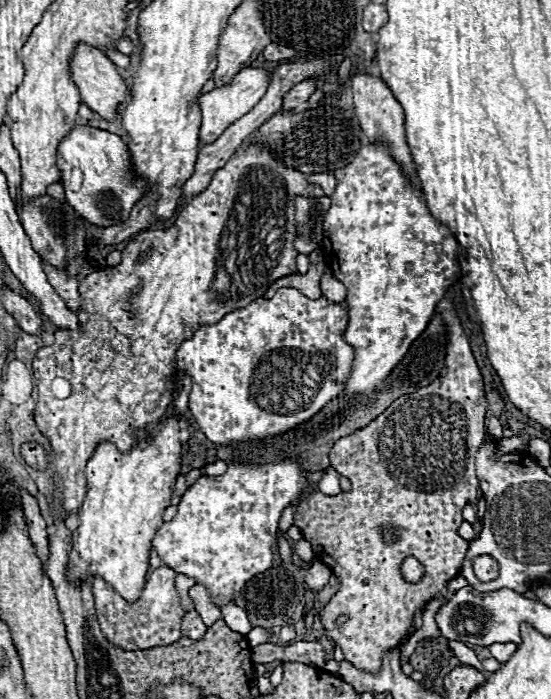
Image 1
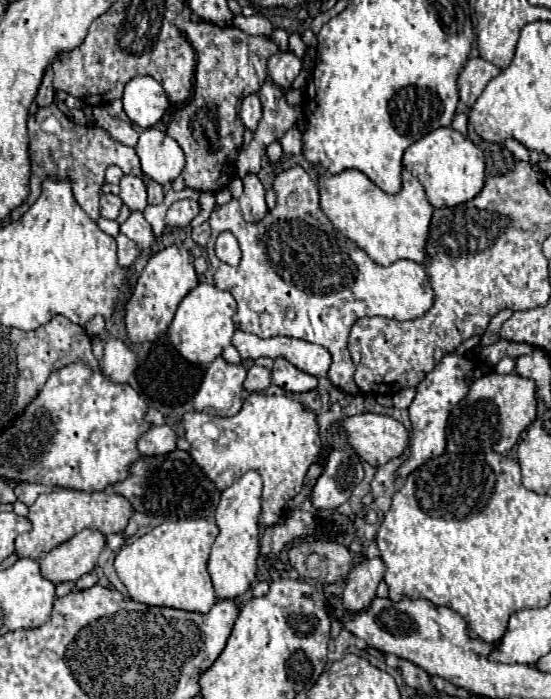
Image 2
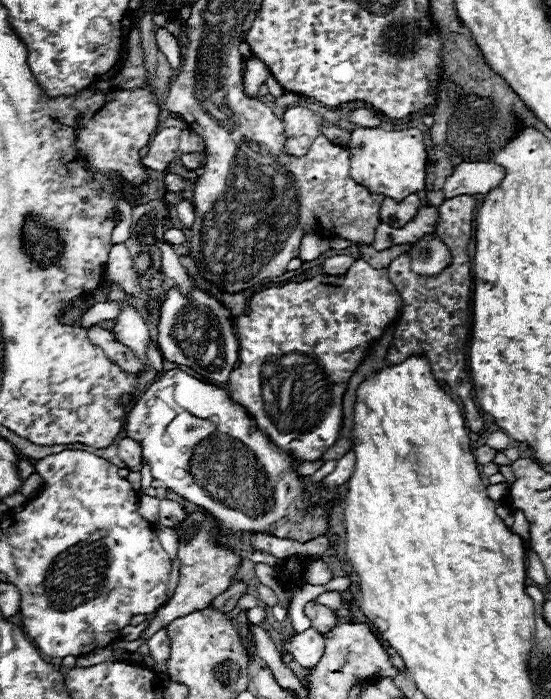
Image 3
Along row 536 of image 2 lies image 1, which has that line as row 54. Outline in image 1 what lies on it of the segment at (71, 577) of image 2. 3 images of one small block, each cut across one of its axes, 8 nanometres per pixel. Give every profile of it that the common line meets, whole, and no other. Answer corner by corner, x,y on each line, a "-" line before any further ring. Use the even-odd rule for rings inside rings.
80,42
74,50
74,54
72,54
72,60
70,60
70,76
72,76
72,82
76,84
76,88
82,96
82,102
88,104
88,108
92,108
96,114
100,114
106,120
116,118
118,106
122,102
126,102
126,92
128,90
126,90
126,84
124,84
120,72
106,58
106,54
102,50

